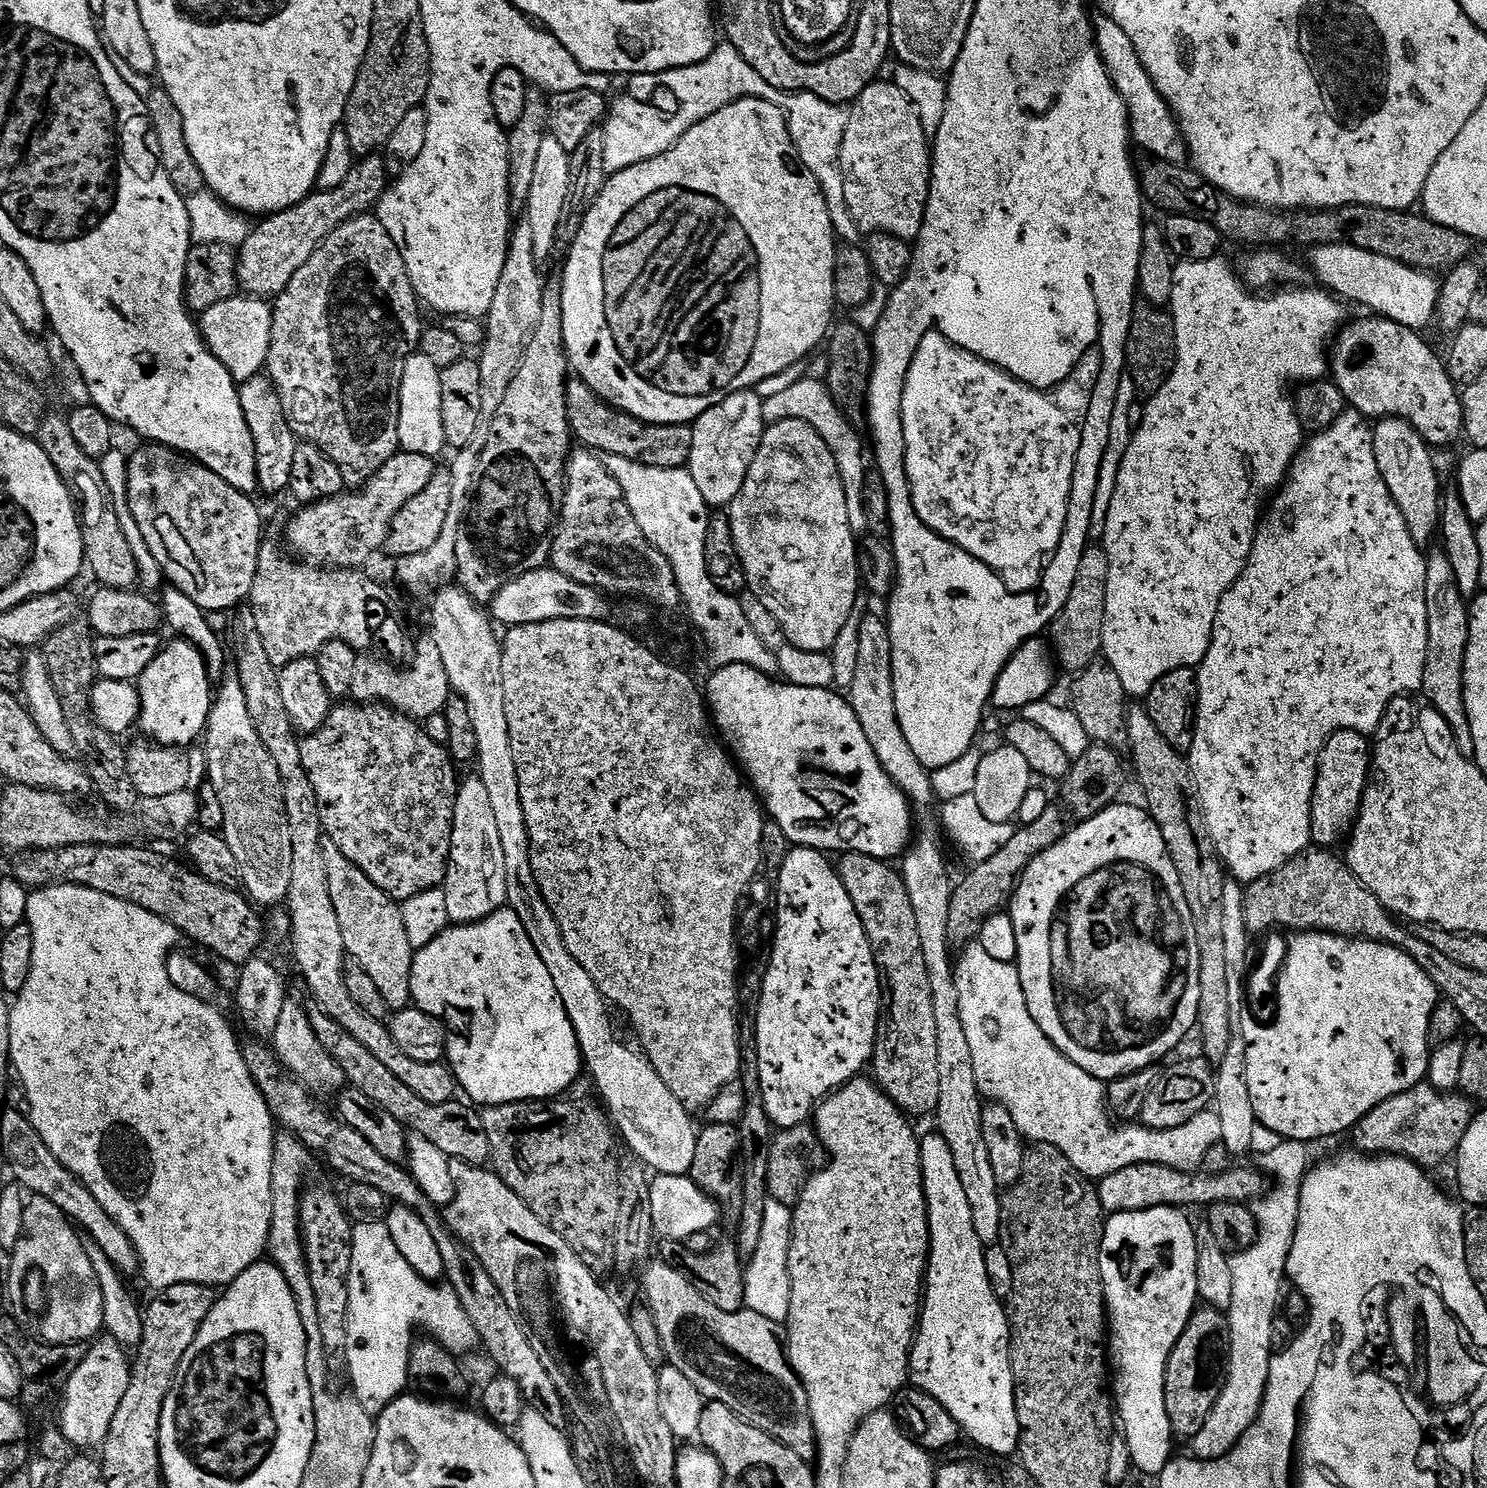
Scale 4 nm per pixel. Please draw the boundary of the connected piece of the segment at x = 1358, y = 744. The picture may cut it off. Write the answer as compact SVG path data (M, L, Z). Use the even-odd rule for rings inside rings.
M1342 730L1335 732L1326 742L1320 755L1314 794L1312 795L1312 844L1331 849L1332 844L1347 841L1352 835L1352 825L1360 812L1360 803L1368 785L1368 770L1372 766L1372 748L1369 737L1362 732Z

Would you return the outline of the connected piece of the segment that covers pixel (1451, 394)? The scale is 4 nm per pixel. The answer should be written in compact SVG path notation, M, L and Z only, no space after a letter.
M1379 314L1365 315L1365 320L1345 323L1330 348L1330 376L1342 390L1345 401L1366 418L1396 416L1410 422L1414 430L1433 449L1461 439L1464 430L1462 396L1458 386L1450 378L1447 363L1423 340L1421 333Z

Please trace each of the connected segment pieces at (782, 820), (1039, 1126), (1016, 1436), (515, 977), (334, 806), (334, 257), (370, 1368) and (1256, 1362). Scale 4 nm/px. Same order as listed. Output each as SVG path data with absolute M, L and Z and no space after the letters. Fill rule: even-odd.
M741 664L718 668L711 674L713 676L708 680L708 692L706 688L706 704L710 709L715 731L722 737L727 751L734 757L748 783L752 785L756 795L760 797L767 815L774 822L778 822L778 826L782 826L784 840L787 843L790 842L789 845L815 848L825 854L861 852L870 858L885 862L895 861L895 856L896 859L903 857L914 839L913 805L905 796L904 791L886 774L886 770L882 768L882 762L878 762L878 754L874 754L874 746L870 746L870 738L866 738L866 730L862 730L862 722L858 722L858 714L852 709L851 703L845 697L844 700L840 697L843 695L839 691L832 688L794 686L783 679L773 678L769 673L759 672L750 666L742 666Z
M978 942L967 945L962 955L964 957L961 960L959 957L954 964L960 995L958 1010L970 1045L970 1058L978 1090L985 1101L1001 1104L1006 1106L1006 1110L1010 1110L1025 1141L1054 1146L1081 1174L1096 1172L1100 1176L1108 1176L1114 1170L1126 1170L1126 1166L1135 1164L1181 1167L1181 1129L1154 1130L1145 1128L1140 1122L1114 1122L1106 1103L1105 1081L1086 1074L1082 1066L1074 1066L1074 1062L1063 1056L1058 1046L1054 1046L1054 1042L1050 1042L1050 1038L1042 1034L1038 1022L1034 1022L1030 1014L1030 1006L1026 1006L1026 994L1022 994L1020 969L1016 964L990 958L990 954L986 954L986 950L982 950Z
M939 1134L933 1136L920 1136L920 1157L922 1158L922 1182L926 1194L926 1206L928 1207L928 1270L924 1277L924 1294L920 1309L920 1323L916 1330L916 1338L912 1341L912 1366L910 1380L915 1387L921 1388L926 1394L938 1398L946 1410L958 1422L961 1433L969 1436L980 1448L993 1452L996 1456L1008 1456L1020 1447L1020 1427L1018 1426L1018 1414L1016 1413L1016 1379L1012 1373L1012 1329L1010 1316L1005 1305L994 1294L990 1286L990 1278L986 1274L988 1256L986 1246L978 1238L978 1230L974 1230L974 1214L970 1214L970 1201L966 1198L966 1190L962 1187L962 1178L958 1178L958 1166L954 1166L954 1154L950 1154L950 1146L946 1146L946 1138Z
M507 906L499 908L494 914L482 918L473 924L450 926L430 946L419 949L412 958L412 977L410 978L412 1004L430 1014L434 1019L443 1022L449 1033L464 1032L468 1041L464 1044L464 1072L457 1071L457 1085L469 1096L467 1099L476 1106L491 1106L493 1104L517 1104L523 1100L550 1100L560 1098L576 1079L582 1076L582 1057L580 1043L574 1034L574 1026L566 1014L566 1006L562 1006L562 998L558 998L558 990L550 978L550 970L546 970L542 958L538 958L538 950L534 950L534 942L530 942L530 934L526 934L526 926L522 926L518 914Z
M344 702L341 706L333 707L332 713L326 718L326 722L316 732L307 733L300 741L302 750L302 766L306 766L306 774L314 786L314 794L318 798L318 814L324 827L324 834L327 839L342 850L370 882L388 895L392 900L403 902L414 898L414 894L422 894L431 888L441 887L444 883L444 875L448 869L448 859L450 858L450 834L452 833L452 823L454 822L454 806L456 805L456 789L458 779L456 780L457 765L451 756L448 755L447 747L440 744L432 736L427 736L423 732L421 725L413 720L411 716L382 704L361 704L357 706L352 702Z
M375 214L355 216L338 226L272 304L266 374L282 398L286 422L297 441L318 446L342 470L345 485L365 484L400 448L400 383L405 362L420 346L420 308L406 262Z
M360 1222L353 1227L352 1230L352 1261L350 1262L350 1274L347 1278L348 1282L348 1317L346 1318L346 1346L342 1353L343 1359L348 1359L348 1376L352 1379L350 1391L355 1396L356 1401L362 1406L362 1410L366 1410L366 1414L370 1414L373 1418L379 1417L381 1412L386 1410L386 1406L390 1406L390 1402L394 1402L399 1396L405 1395L407 1384L410 1384L408 1374L408 1354L412 1350L414 1337L417 1335L416 1328L425 1328L427 1335L436 1339L436 1341L451 1352L453 1356L463 1357L463 1352L468 1352L473 1347L477 1347L476 1331L474 1330L474 1322L470 1322L470 1318L466 1318L466 1310L462 1310L462 1302L458 1298L458 1294L447 1286L441 1286L439 1283L423 1280L414 1270L414 1266L410 1266L410 1262L406 1262L406 1258L402 1258L402 1254L398 1250L398 1246L394 1246L394 1238L390 1238L390 1230L387 1223L384 1222Z
M1284 1140L1276 1144L1278 1145L1264 1153L1259 1162L1256 1162L1257 1167L1271 1179L1273 1177L1276 1184L1276 1188L1272 1189L1271 1187L1254 1208L1260 1233L1254 1246L1235 1253L1230 1259L1230 1274L1234 1274L1234 1299L1230 1301L1226 1313L1228 1325L1232 1331L1232 1351L1228 1354L1228 1377L1224 1379L1224 1389L1218 1402L1214 1402L1214 1410L1210 1410L1210 1414L1206 1418L1206 1426L1202 1426L1202 1430L1198 1430L1196 1437L1190 1441L1191 1447L1196 1447L1194 1456L1198 1460L1222 1458L1240 1441L1242 1434L1246 1434L1246 1430L1250 1430L1250 1426L1258 1418L1266 1394L1266 1386L1270 1380L1270 1362L1274 1355L1271 1348L1271 1335L1274 1331L1274 1322L1278 1317L1278 1309L1282 1304L1280 1283L1285 1283L1290 1246L1294 1246L1294 1234L1300 1213L1300 1187L1304 1185L1304 1178L1310 1171L1309 1145L1305 1141Z

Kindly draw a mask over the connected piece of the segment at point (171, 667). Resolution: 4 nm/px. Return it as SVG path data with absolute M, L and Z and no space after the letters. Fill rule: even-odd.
M172 638L146 666L138 681L140 719L138 728L149 741L166 748L187 749L205 735L208 716L212 713L214 684L209 679L203 654L183 638Z

